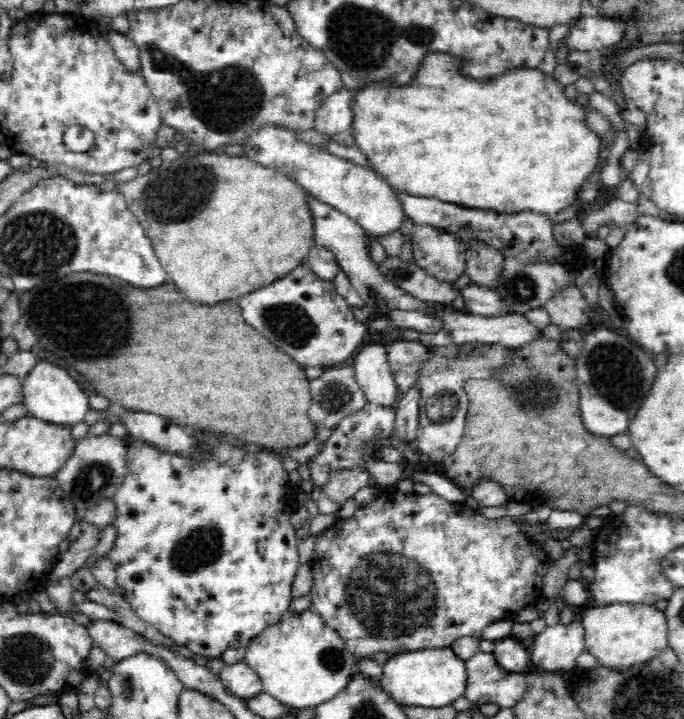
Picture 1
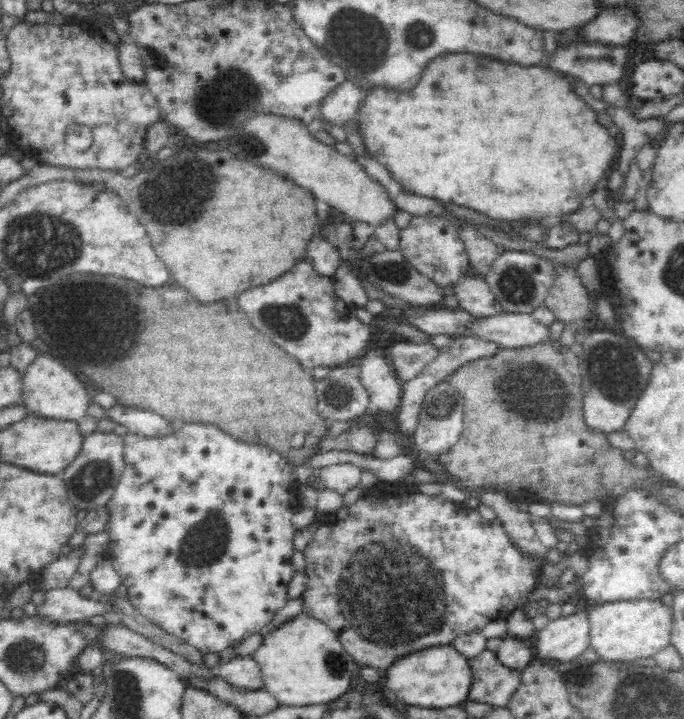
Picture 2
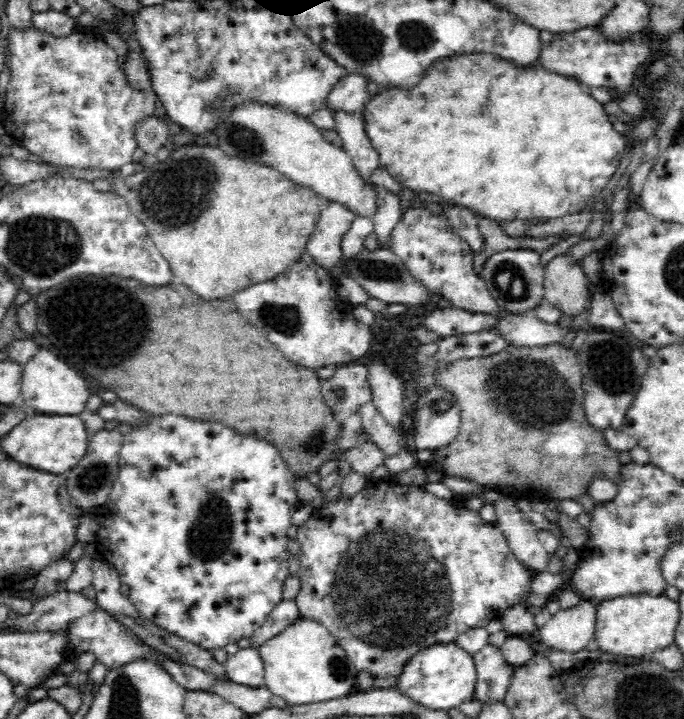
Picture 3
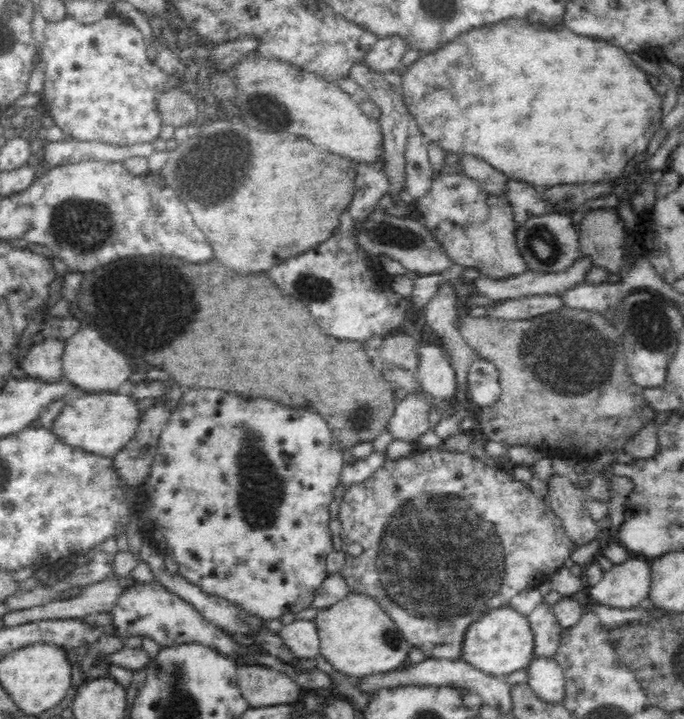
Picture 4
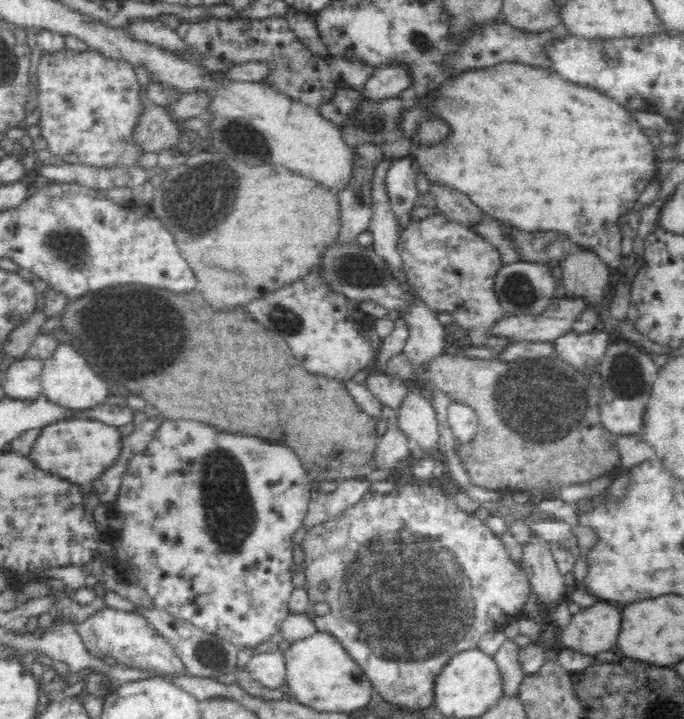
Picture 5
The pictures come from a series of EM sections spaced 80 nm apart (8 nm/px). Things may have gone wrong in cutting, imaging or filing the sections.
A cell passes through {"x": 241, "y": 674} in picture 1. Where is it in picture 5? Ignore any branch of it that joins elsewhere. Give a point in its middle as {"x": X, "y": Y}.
{"x": 268, "y": 669}

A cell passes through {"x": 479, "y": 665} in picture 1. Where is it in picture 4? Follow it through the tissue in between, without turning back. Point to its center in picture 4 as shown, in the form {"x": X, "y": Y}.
{"x": 547, "y": 631}

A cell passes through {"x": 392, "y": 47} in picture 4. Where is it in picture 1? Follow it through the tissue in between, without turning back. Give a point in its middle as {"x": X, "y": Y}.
{"x": 334, "y": 117}

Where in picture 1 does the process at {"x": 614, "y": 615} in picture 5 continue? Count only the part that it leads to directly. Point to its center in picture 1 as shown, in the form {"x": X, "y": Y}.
{"x": 556, "y": 651}

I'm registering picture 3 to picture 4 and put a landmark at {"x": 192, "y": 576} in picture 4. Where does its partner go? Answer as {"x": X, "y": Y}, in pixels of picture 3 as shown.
{"x": 142, "y": 598}

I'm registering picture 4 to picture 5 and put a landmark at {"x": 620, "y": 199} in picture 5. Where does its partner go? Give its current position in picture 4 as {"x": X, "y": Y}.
{"x": 634, "y": 148}

